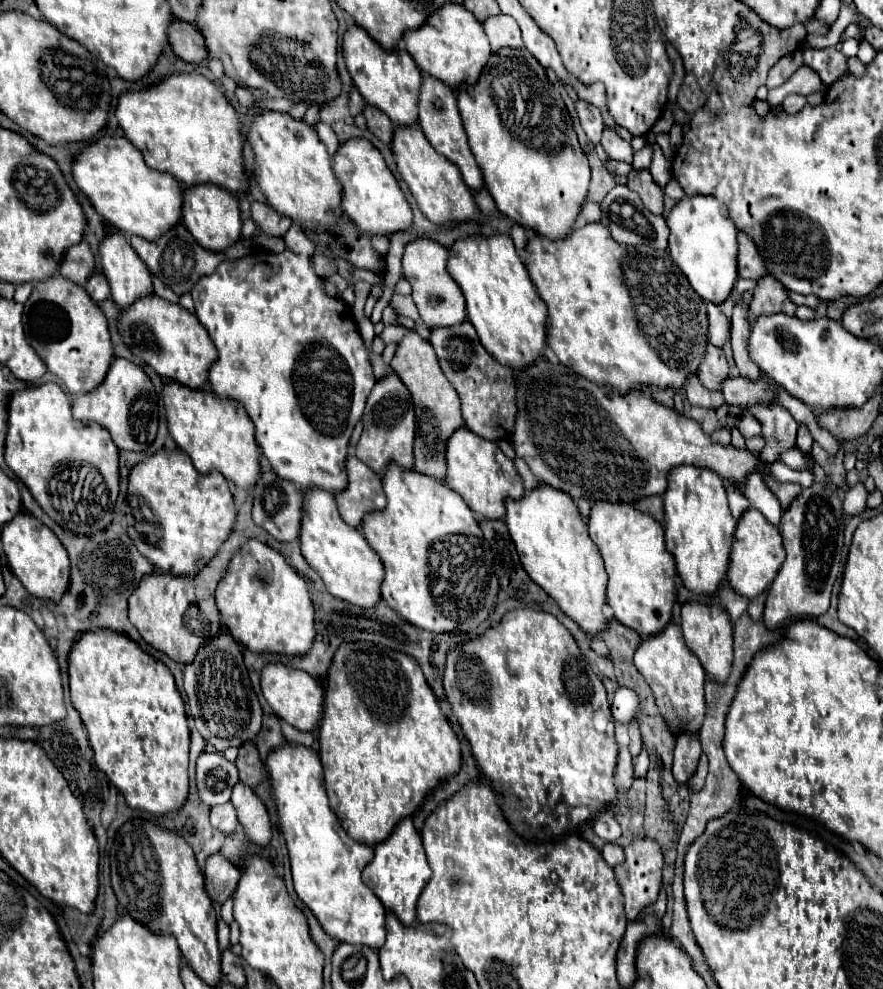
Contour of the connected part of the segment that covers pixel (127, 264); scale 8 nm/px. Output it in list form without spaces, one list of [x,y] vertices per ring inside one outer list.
[[[121,233],[107,235],[99,247],[103,273],[111,285],[111,297],[119,309],[131,307],[137,299],[153,295],[149,269]]]

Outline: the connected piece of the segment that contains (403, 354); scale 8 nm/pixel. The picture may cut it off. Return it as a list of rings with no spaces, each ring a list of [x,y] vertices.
[[[409,331],[403,337],[403,341],[399,343],[399,349],[389,365],[399,375],[399,379],[405,383],[405,387],[411,391],[411,397],[415,403],[415,415],[417,415],[415,471],[429,475],[437,481],[445,481],[445,447],[447,447],[447,441],[457,429],[465,427],[457,393],[455,393],[453,385],[445,379],[445,375],[437,363],[437,355],[435,355],[433,347],[427,341],[423,341],[415,331]]]

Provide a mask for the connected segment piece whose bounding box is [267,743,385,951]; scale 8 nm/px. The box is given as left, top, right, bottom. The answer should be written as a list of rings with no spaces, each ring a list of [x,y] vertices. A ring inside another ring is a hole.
[[[287,743],[269,753],[267,771],[273,779],[273,799],[277,803],[281,831],[289,849],[293,887],[297,897],[311,909],[311,913],[317,917],[319,925],[329,937],[337,939],[339,943],[359,943],[375,951],[381,949],[381,945],[385,943],[385,909],[381,901],[373,895],[373,891],[369,891],[361,881],[361,871],[373,859],[373,847],[353,841],[341,827],[341,821],[337,819],[335,811],[329,807],[323,781],[323,767],[317,753],[313,749]]]

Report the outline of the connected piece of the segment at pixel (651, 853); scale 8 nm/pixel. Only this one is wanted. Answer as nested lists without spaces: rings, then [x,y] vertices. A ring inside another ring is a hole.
[[[649,837],[633,839],[625,849],[625,861],[617,867],[613,867],[617,883],[623,893],[623,905],[625,905],[625,917],[627,921],[634,921],[637,915],[651,903],[655,903],[659,889],[661,889],[661,869],[663,869],[663,853],[657,841]]]

